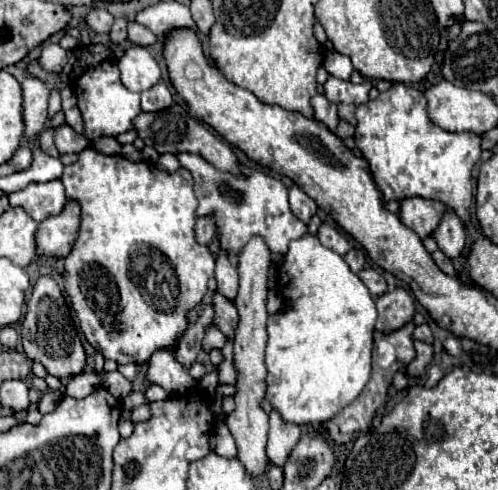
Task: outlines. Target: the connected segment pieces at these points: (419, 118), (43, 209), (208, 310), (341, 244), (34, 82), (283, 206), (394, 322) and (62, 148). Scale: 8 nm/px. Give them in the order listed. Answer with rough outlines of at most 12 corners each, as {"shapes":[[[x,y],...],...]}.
{"shapes":[[[393,83],[355,111],[383,201],[425,197],[469,223],[481,137],[437,127]],[[59,179],[29,183],[9,193],[37,223],[61,213],[65,189]],[[207,305],[189,329],[185,331],[177,361],[191,367],[201,351],[201,341],[213,307]],[[329,223],[319,227],[317,237],[325,247],[339,255],[351,249],[347,241]],[[27,75],[23,87],[25,137],[47,121],[49,85]],[[179,153],[193,175],[197,215],[213,213],[223,249],[253,235],[271,253],[307,233],[287,187],[249,167],[245,177]],[[401,287],[383,293],[375,329],[397,331],[413,319],[413,299]],[[69,125],[55,127],[59,153],[81,153],[89,141]]]}

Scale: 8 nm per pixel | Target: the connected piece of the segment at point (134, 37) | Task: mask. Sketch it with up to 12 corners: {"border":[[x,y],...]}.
{"border":[[129,23],[129,41],[147,47],[157,37],[145,25]]}

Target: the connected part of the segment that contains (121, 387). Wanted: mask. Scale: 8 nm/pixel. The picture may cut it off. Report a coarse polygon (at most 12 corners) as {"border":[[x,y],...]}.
{"border":[[119,371],[107,373],[103,387],[113,397],[127,397],[131,381]]}

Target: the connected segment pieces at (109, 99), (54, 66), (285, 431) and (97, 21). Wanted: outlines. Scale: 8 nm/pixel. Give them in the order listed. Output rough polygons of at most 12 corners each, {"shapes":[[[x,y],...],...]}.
{"shapes":[[[113,61],[75,79],[85,137],[133,129],[139,93]],[[47,45],[39,65],[47,73],[59,73],[69,51],[61,45]],[[269,415],[267,457],[283,467],[301,439],[301,427]],[[93,9],[87,23],[95,33],[109,33],[113,15]]]}

